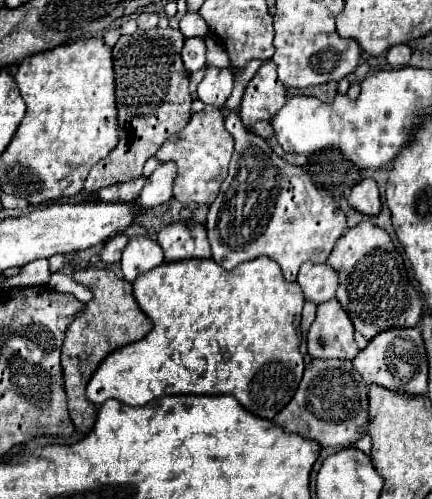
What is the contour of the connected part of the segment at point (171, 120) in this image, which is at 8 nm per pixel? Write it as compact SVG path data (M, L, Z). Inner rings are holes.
M155 27L121 35L113 47L121 139L119 145L89 171L85 181L87 193L139 177L145 161L153 157L175 131L187 125L193 97L189 93L189 73L181 61L183 41L185 37L179 29Z

